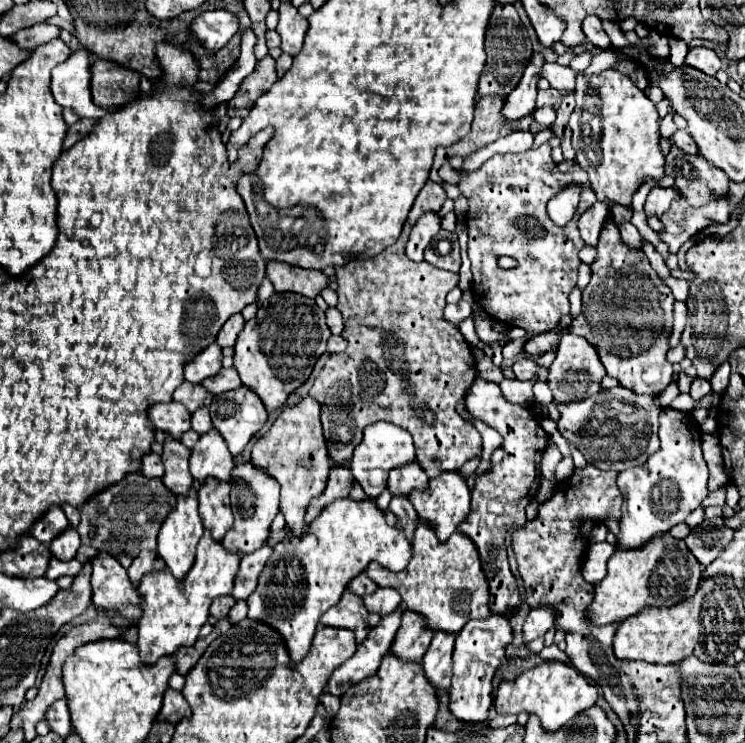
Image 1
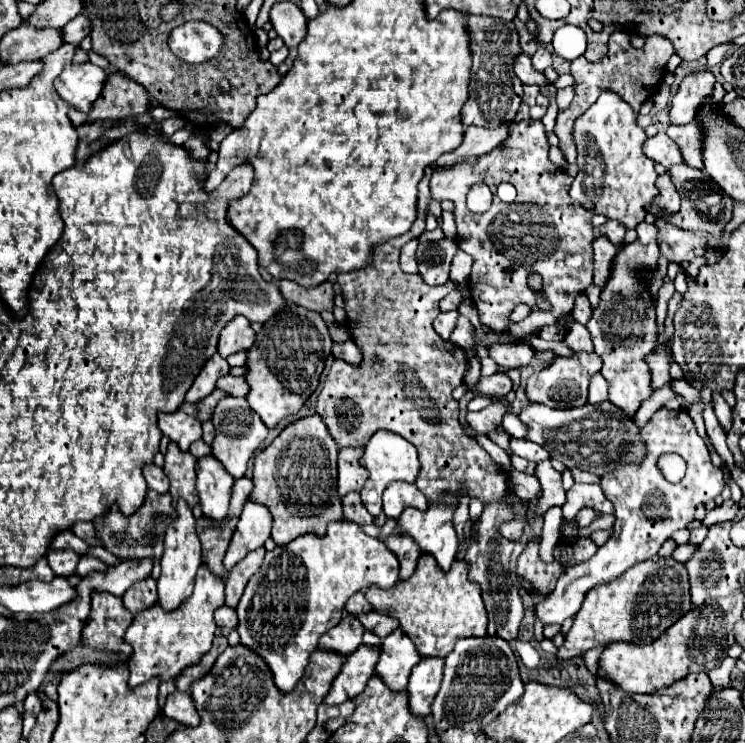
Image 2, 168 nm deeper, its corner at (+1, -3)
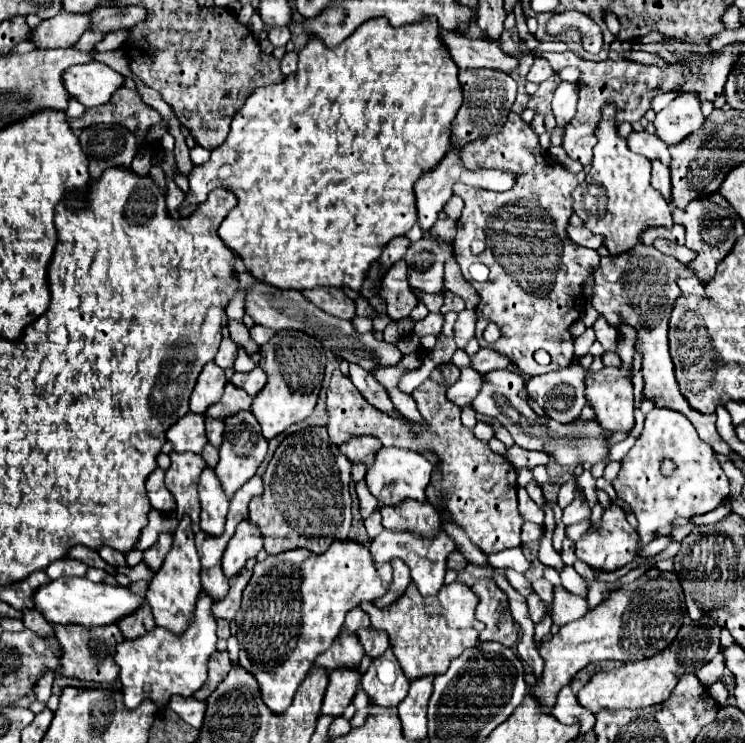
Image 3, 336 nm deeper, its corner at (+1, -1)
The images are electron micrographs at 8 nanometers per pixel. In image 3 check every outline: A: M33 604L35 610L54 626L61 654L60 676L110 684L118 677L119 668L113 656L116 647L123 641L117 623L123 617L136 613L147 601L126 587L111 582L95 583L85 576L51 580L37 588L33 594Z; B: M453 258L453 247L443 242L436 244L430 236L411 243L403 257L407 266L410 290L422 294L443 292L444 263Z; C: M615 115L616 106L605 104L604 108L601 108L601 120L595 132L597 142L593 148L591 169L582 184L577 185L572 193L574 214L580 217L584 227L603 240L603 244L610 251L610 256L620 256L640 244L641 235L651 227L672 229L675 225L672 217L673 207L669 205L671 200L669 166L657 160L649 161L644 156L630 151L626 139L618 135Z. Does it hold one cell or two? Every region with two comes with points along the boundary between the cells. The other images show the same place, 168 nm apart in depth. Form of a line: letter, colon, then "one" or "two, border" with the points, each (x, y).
A: two, border (53, 624), (83, 626), (116, 624)
B: one
C: two, border (651, 161), (650, 183), (668, 200)

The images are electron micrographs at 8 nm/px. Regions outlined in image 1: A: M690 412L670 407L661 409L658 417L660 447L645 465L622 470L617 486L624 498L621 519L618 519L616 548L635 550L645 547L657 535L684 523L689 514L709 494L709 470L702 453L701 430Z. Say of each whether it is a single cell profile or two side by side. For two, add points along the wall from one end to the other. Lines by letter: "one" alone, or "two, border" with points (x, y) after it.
A: one

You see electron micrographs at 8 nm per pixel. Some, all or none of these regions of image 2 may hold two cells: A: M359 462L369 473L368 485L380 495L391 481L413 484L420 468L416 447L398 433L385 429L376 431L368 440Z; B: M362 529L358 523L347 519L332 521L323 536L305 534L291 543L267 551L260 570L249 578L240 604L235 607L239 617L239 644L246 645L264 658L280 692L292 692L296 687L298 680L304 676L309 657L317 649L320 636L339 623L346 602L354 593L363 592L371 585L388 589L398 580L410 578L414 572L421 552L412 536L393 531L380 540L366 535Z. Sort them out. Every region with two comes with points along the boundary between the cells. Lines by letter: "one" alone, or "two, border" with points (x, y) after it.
A: one
B: two, border (383, 540), (387, 548), (397, 558), (399, 563), (399, 579)

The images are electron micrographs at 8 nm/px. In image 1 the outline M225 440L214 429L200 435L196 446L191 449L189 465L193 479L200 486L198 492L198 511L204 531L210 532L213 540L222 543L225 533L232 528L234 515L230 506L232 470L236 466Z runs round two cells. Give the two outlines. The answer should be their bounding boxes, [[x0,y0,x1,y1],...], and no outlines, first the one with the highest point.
[[191,429,236,485],[198,481,234,543]]

